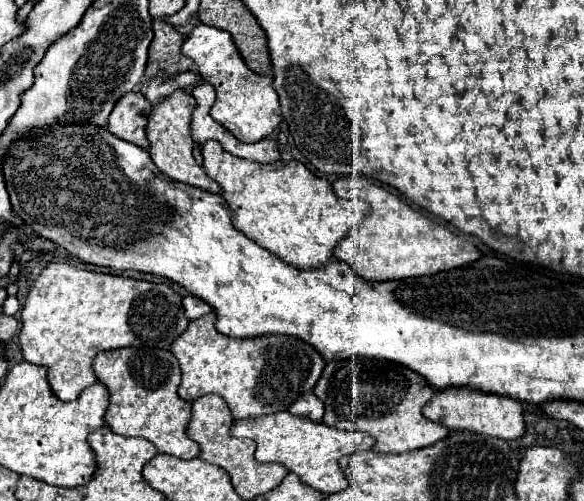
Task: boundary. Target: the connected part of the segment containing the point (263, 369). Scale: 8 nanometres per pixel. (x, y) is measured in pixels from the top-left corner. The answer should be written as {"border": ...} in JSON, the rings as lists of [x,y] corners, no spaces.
{"border":[[[213,314],[191,320],[187,330],[169,346],[181,366],[181,384],[177,392],[185,402],[195,402],[205,394],[219,394],[227,402],[233,420],[257,418],[281,412],[299,394],[311,392],[323,372],[325,360],[303,340],[283,334],[229,338],[219,334],[213,324]]]}

